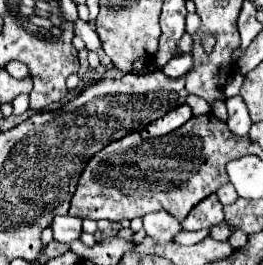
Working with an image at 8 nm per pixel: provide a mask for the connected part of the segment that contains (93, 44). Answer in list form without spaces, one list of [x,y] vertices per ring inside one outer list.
[[[77,19],[77,21],[73,23],[73,33],[85,41],[85,45],[87,45],[87,49],[89,49],[89,51],[95,51],[95,53],[99,51],[99,47],[101,47],[99,37],[97,37],[95,29],[93,29],[87,21]]]

